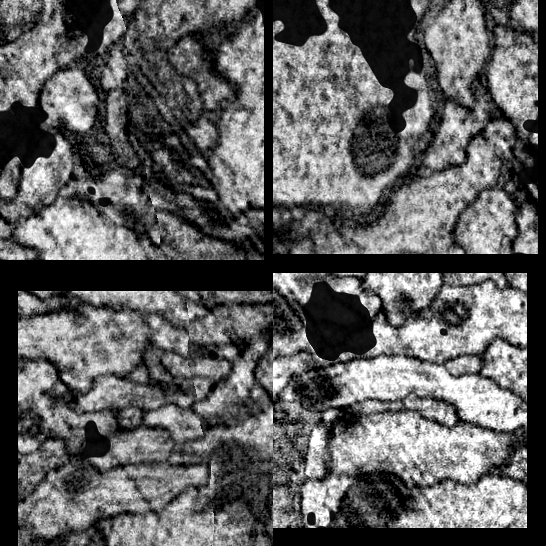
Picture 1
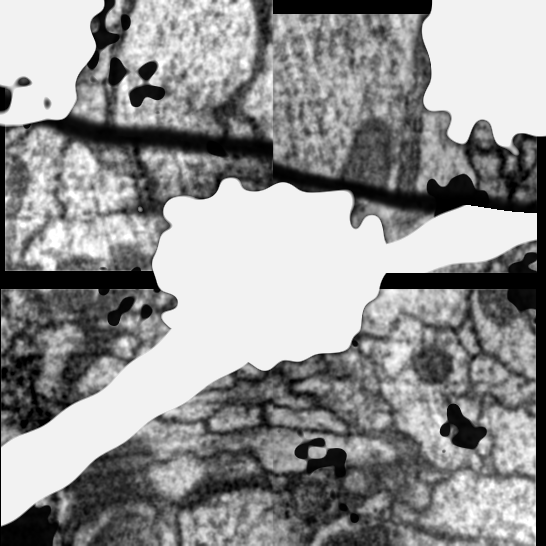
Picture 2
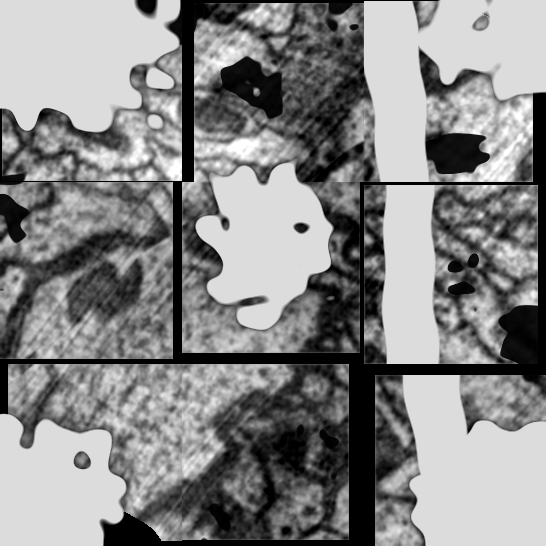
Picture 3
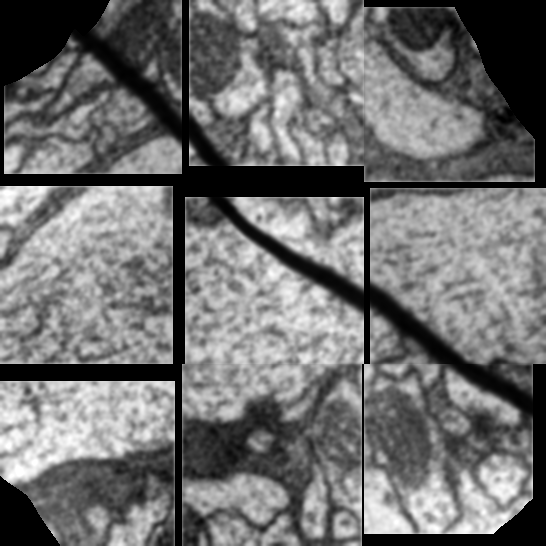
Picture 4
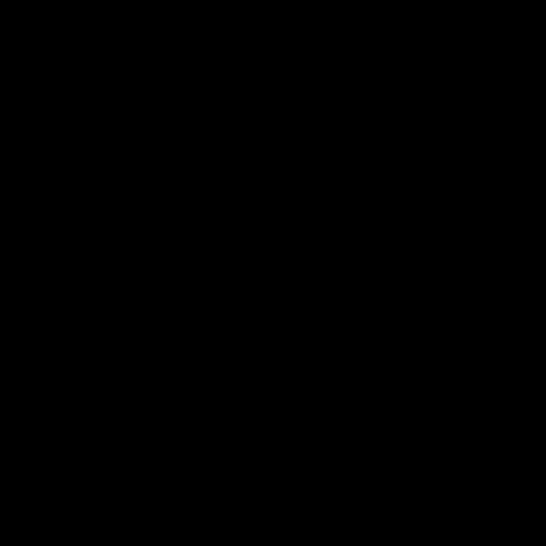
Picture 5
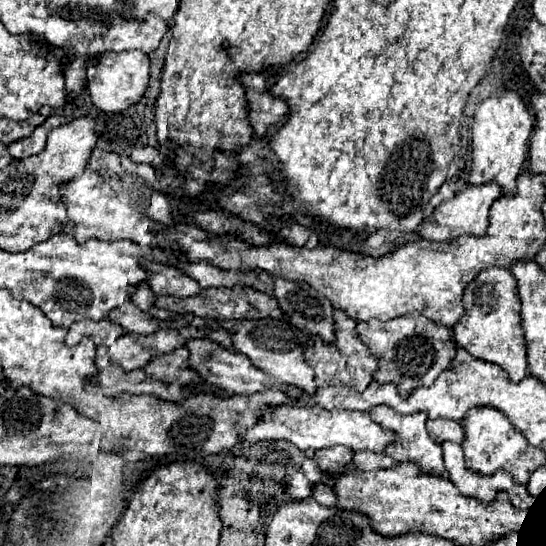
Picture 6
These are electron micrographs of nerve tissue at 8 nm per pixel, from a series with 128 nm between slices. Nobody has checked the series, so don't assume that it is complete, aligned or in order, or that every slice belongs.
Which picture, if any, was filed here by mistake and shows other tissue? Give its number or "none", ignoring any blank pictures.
none

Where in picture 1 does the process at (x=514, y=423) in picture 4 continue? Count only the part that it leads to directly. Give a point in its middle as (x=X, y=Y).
(x=113, y=393)

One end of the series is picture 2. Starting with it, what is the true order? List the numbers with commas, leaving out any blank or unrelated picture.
2, 6, 1, 3, 4

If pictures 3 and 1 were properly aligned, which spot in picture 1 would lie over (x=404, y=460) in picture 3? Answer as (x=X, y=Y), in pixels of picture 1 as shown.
(x=74, y=164)

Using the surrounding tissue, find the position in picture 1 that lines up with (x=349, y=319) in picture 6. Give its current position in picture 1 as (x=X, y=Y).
(x=334, y=280)

